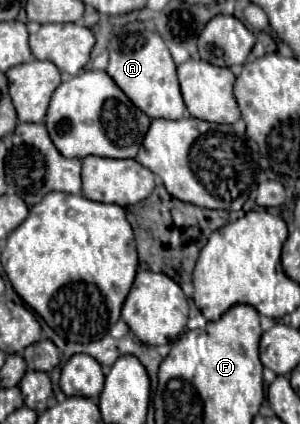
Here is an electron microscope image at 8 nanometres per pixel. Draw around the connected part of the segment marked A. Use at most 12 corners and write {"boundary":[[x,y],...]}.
{"boundary":[[129,21],[109,77],[151,119],[181,119],[175,63],[159,33]]}

